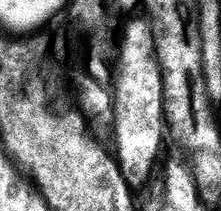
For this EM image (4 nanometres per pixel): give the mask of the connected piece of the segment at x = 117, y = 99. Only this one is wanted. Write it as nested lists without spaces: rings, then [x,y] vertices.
[[[136,17],[124,29],[120,62],[114,65],[112,116],[116,129],[115,154],[130,187],[139,187],[157,172],[156,160],[164,149],[164,78],[156,54],[156,31],[151,20]]]

